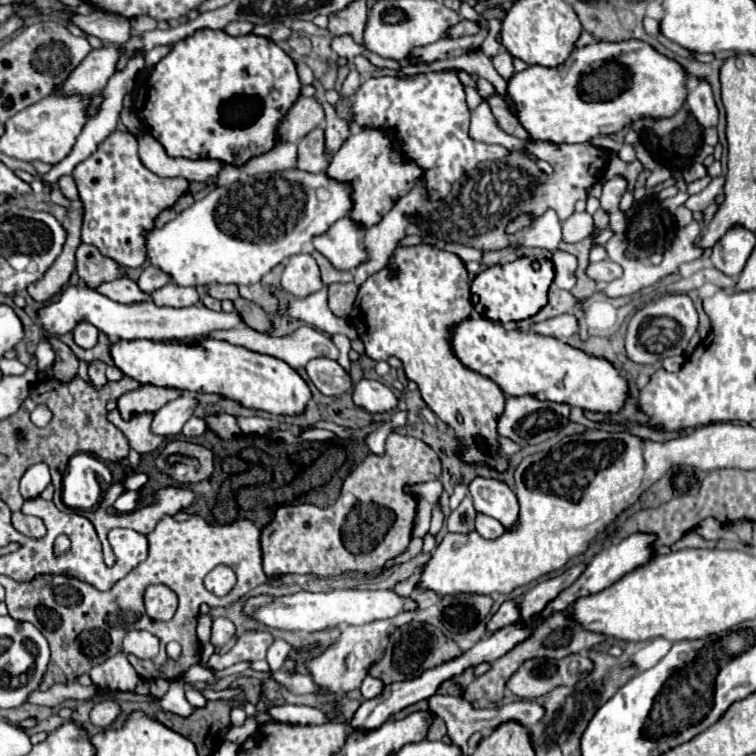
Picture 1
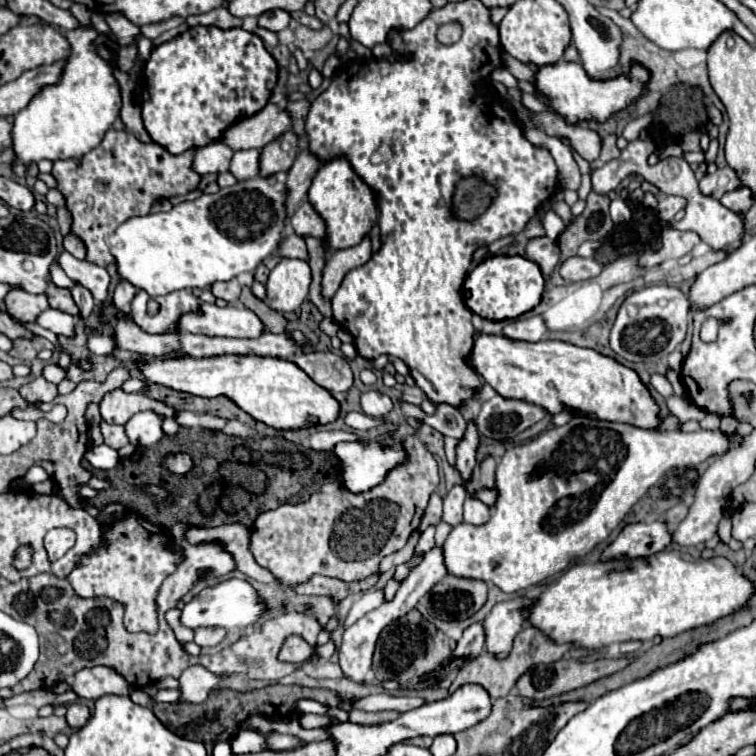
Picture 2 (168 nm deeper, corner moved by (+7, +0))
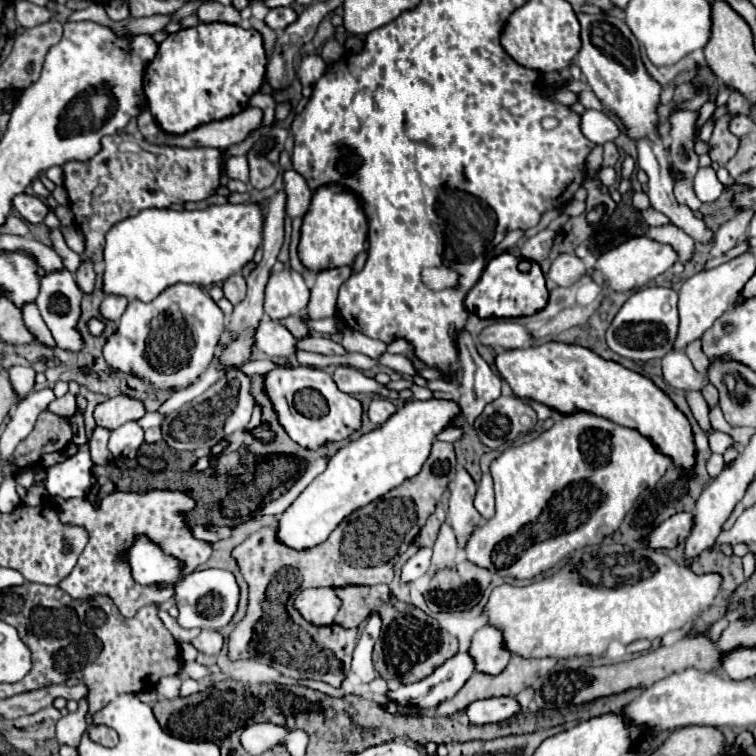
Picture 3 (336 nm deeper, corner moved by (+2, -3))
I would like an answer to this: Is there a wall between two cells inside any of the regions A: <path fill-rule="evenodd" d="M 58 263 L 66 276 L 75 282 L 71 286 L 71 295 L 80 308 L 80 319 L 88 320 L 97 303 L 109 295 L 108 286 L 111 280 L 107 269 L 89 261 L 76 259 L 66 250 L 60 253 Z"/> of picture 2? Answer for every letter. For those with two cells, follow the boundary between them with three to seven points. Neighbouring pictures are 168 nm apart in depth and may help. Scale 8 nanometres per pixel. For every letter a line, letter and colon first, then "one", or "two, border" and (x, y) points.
A: two, border (75, 282), (77, 281), (84, 286), (97, 302)

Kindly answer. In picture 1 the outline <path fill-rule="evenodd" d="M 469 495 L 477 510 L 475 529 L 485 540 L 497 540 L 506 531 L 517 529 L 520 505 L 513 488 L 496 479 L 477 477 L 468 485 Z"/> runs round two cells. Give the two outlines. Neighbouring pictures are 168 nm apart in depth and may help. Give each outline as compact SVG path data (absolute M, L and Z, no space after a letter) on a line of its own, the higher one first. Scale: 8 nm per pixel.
M477 477L468 490L478 514L497 519L506 531L517 529L520 505L513 488L496 479Z
M479 513L475 520L475 529L480 537L485 540L497 540L505 533L505 529L501 522L493 517L488 517L488 515L483 515Z

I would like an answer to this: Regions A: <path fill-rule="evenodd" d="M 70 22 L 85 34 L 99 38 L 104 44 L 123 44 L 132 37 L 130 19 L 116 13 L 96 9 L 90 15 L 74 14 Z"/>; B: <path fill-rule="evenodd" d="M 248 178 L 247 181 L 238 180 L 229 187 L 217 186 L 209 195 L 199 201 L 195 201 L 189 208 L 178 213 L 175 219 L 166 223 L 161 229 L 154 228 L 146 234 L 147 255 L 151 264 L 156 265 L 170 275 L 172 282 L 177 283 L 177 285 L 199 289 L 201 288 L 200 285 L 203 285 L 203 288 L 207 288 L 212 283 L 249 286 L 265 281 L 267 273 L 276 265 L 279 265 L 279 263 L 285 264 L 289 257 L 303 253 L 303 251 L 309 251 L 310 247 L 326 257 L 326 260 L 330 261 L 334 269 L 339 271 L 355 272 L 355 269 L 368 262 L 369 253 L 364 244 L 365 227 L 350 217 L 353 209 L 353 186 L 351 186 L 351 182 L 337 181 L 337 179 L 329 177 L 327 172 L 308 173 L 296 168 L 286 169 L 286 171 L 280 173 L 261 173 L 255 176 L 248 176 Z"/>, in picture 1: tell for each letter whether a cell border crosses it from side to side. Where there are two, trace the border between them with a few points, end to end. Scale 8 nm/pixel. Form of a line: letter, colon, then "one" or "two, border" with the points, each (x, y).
A: one
B: two, border (349, 216), (343, 216), (326, 232), (315, 236), (310, 246)

